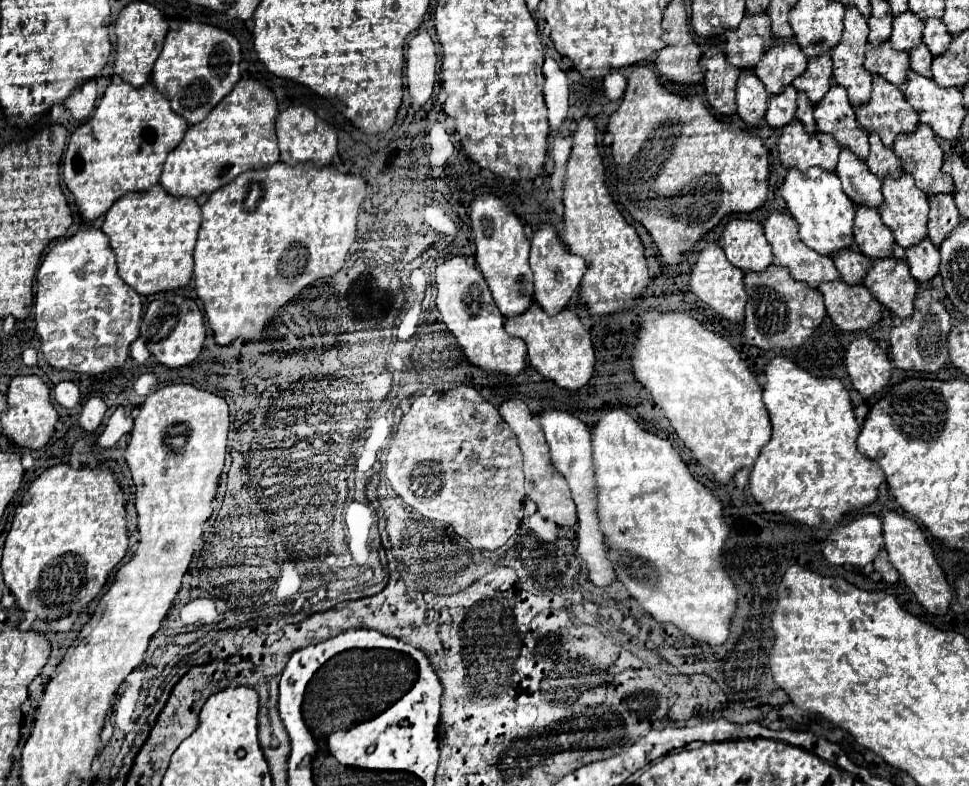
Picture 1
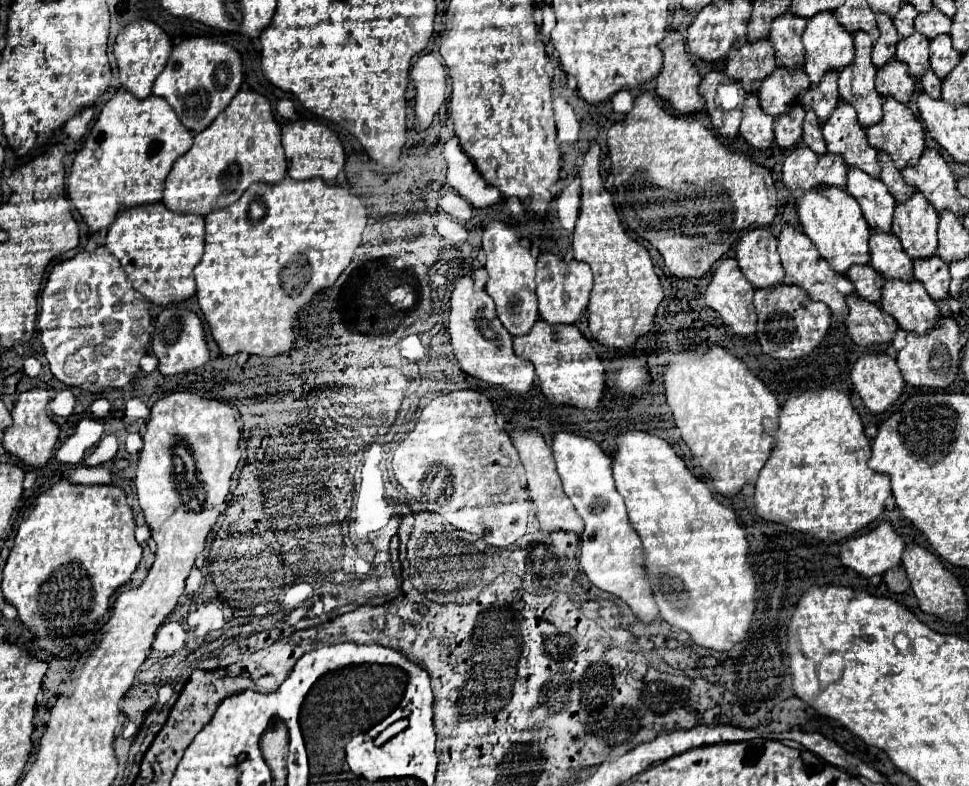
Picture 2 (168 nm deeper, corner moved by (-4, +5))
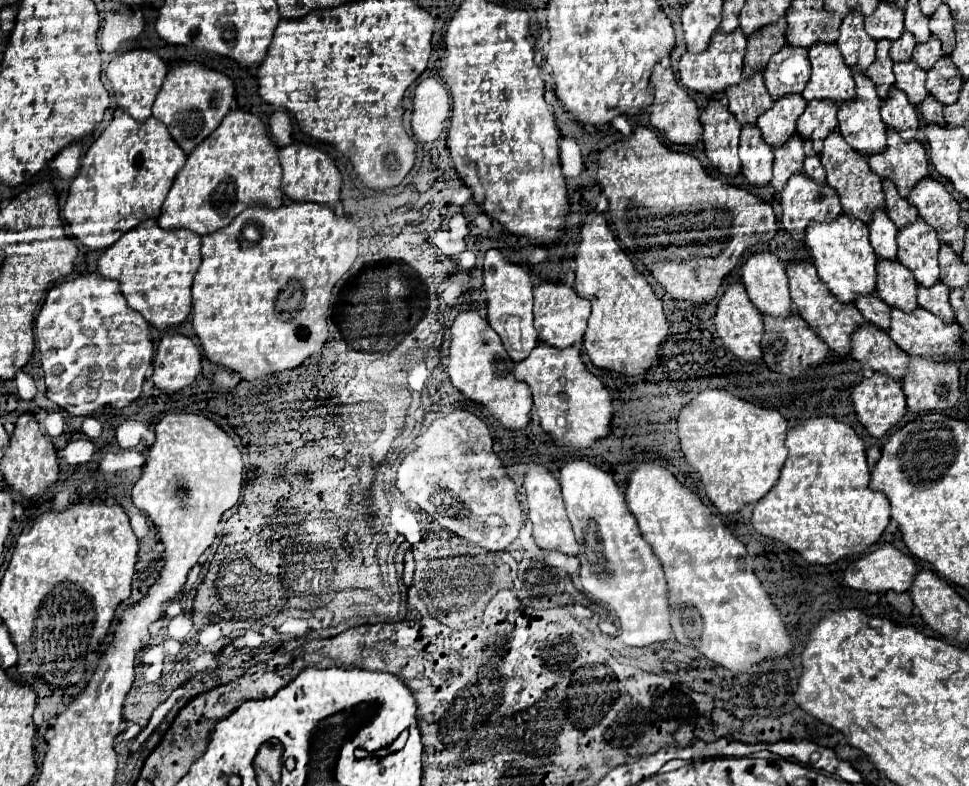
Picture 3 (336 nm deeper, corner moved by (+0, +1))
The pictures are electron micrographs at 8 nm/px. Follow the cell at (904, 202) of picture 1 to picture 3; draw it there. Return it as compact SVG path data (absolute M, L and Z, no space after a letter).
M917 218L915 222L899 228L897 246L897 260L915 274L919 284L933 286L939 280L937 252L941 242L927 222Z

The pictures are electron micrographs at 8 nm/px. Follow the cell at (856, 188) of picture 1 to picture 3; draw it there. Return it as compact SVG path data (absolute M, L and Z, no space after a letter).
M877 208L875 212L871 212L871 222L869 226L869 234L871 234L871 246L875 248L875 254L879 258L887 258L887 260L895 260L897 254L897 226L891 222L891 218L887 218L885 208Z

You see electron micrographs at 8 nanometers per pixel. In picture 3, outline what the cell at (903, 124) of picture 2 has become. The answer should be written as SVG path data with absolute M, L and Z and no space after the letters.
M887 132L887 150L869 156L869 166L881 178L893 180L897 192L907 198L911 186L929 174L927 154L921 142L905 142L899 132Z

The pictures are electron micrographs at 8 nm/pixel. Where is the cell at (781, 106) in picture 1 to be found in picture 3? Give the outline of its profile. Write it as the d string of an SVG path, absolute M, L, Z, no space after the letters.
M793 134L785 144L775 146L773 154L775 154L775 164L773 164L771 184L775 186L775 190L783 190L783 186L787 184L787 178L791 174L803 170L805 152L803 152L803 144L801 144L799 134Z

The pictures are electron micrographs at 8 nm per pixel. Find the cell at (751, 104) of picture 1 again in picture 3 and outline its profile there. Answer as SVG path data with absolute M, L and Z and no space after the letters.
M743 126L739 140L741 170L749 184L769 184L773 166L773 146L769 146L757 126Z

